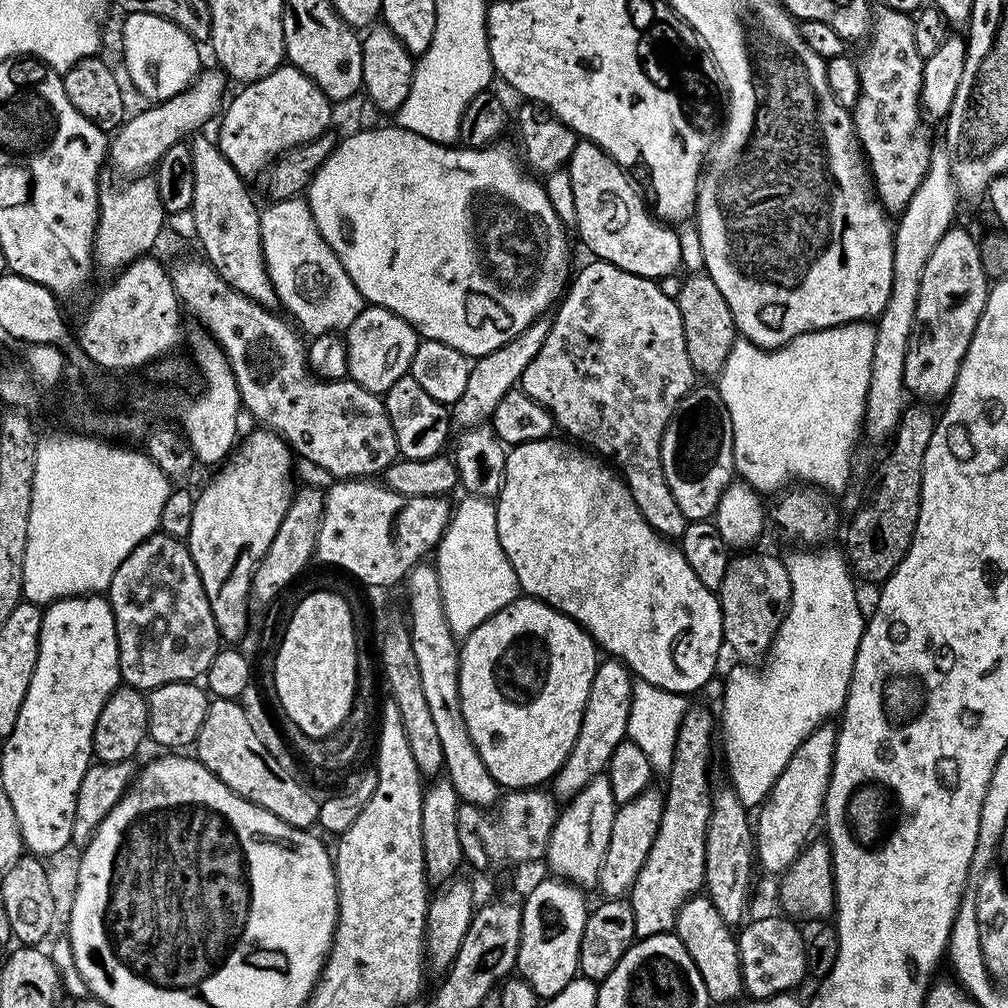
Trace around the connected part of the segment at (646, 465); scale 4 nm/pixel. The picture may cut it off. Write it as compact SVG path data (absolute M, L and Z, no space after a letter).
M592 258L589 261L589 264L576 277L574 277L575 275L571 277L570 283L555 309L557 312L556 314L554 312L551 317L552 325L549 328L549 334L546 335L541 350L534 356L530 366L526 366L526 370L522 370L522 378L518 387L527 396L534 398L534 402L538 402L538 406L548 409L553 425L559 431L561 428L565 432L561 432L565 437L579 442L585 449L591 450L595 455L607 461L619 473L624 485L630 490L638 510L642 510L646 522L650 522L652 528L655 528L665 538L678 538L686 530L689 520L682 514L682 510L678 510L678 502L674 502L674 494L670 494L670 486L666 486L666 474L662 474L660 447L662 446L662 434L666 430L678 402L694 387L690 354L686 354L686 334L682 330L682 314L678 310L675 299L671 295L667 296L660 289L661 285L657 281L647 280L638 274L630 274L618 266L607 264L605 260Z

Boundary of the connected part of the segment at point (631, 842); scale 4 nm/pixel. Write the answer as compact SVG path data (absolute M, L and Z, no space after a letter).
M649 786L645 792L638 794L638 798L617 807L614 827L610 830L610 846L606 846L598 885L599 891L605 892L605 897L620 898L623 892L625 895L631 889L632 883L638 878L638 870L642 870L646 862L646 854L650 854L650 846L654 846L663 809L664 794L656 786Z

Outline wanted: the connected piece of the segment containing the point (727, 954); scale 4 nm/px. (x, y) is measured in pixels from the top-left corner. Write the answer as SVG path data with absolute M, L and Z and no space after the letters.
M694 895L681 906L678 910L674 934L682 942L682 946L686 946L690 958L694 958L694 966L698 966L698 974L702 974L702 982L706 982L706 990L713 1005L728 1004L736 999L739 1001L744 992L740 969L740 946L733 929L718 914L709 896Z

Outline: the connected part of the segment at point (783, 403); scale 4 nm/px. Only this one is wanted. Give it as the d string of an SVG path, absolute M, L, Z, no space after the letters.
M857 322L854 324L840 324L837 328L820 328L817 332L807 332L801 336L795 336L790 343L784 345L782 348L773 348L765 350L759 348L758 345L750 343L750 341L743 338L737 339L736 344L730 350L730 358L726 358L726 366L721 370L718 377L718 387L720 390L720 397L726 406L726 410L730 414L730 426L732 427L732 441L734 442L734 466L736 467L735 475L739 477L745 484L752 485L757 490L765 490L764 488L776 488L779 484L788 484L791 480L800 480L796 482L803 482L808 486L815 486L817 489L823 490L825 493L833 494L832 492L840 492L848 484L848 479L852 476L852 446L856 442L856 434L861 433L862 425L864 424L864 407L868 401L868 387L870 386L870 370L874 362L874 342L876 341L876 329L871 323Z

